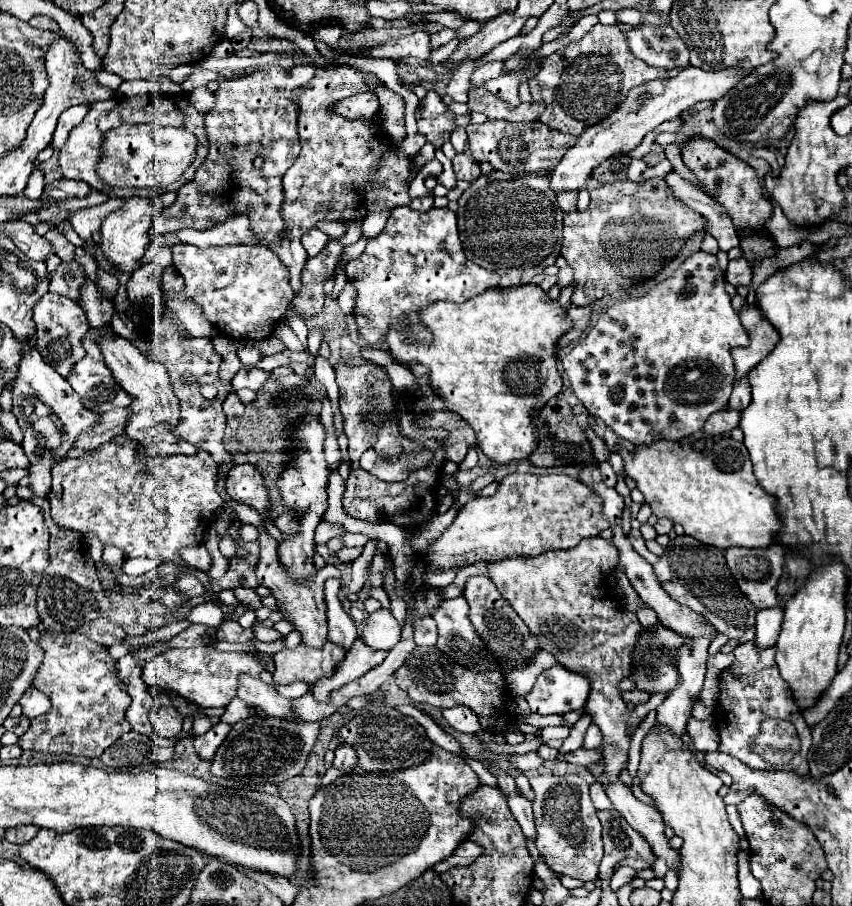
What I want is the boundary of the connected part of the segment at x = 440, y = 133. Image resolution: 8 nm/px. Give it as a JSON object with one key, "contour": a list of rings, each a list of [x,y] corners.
{"contour":[[[429,91],[427,97],[421,101],[421,119],[417,121],[417,127],[419,133],[423,133],[435,147],[443,147],[443,143],[449,141],[451,131],[457,127],[457,123],[455,115],[441,101],[439,93]]]}

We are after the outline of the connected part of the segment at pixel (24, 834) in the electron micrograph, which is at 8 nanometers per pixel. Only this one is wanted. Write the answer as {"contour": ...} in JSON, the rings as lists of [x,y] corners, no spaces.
{"contour":[[[29,825],[29,827],[13,827],[13,829],[7,829],[5,831],[5,839],[7,841],[11,841],[11,843],[17,843],[17,845],[23,845],[23,843],[27,843],[29,839],[33,839],[35,835],[37,835],[37,827],[35,825]]]}

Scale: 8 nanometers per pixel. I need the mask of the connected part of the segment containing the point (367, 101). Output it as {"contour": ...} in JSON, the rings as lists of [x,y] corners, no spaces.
{"contour":[[[363,93],[363,95],[353,95],[345,101],[341,101],[341,105],[337,105],[337,113],[349,117],[349,119],[361,119],[365,117],[367,121],[375,119],[375,115],[379,113],[379,101],[377,95],[371,93]]]}

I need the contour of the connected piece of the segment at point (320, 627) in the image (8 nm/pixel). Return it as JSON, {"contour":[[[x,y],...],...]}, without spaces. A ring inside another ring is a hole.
{"contour":[[[231,499],[231,505],[237,511],[239,518],[243,523],[252,524],[259,529],[258,541],[261,543],[261,557],[259,557],[259,565],[255,569],[259,583],[263,583],[265,587],[271,589],[271,595],[277,599],[277,609],[283,611],[283,619],[289,621],[299,633],[301,633],[301,641],[309,647],[321,649],[327,641],[327,605],[325,605],[325,593],[323,593],[323,583],[329,577],[337,577],[341,579],[341,571],[335,565],[327,565],[321,571],[317,571],[317,577],[313,577],[313,585],[289,585],[289,577],[285,577],[285,569],[281,569],[279,557],[277,557],[277,545],[273,545],[273,541],[269,541],[269,533],[263,527],[263,519],[250,507],[237,503]]]}

